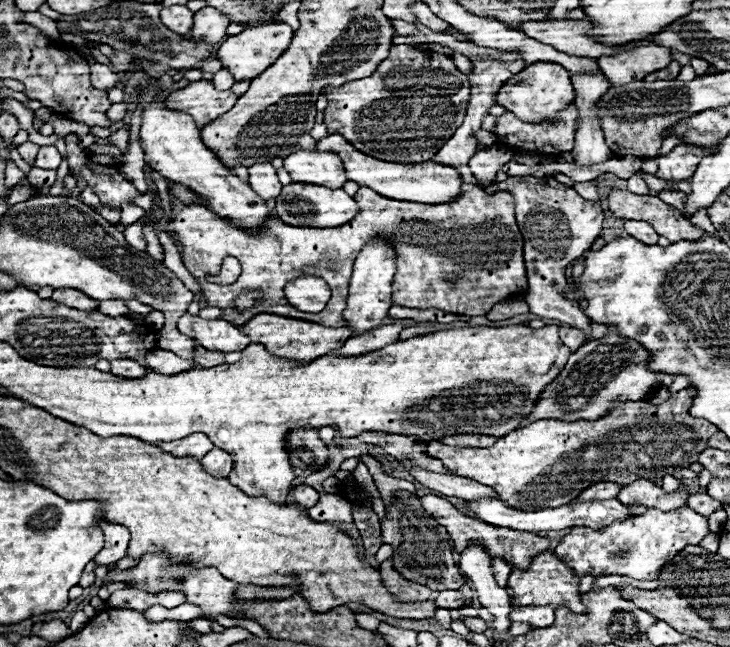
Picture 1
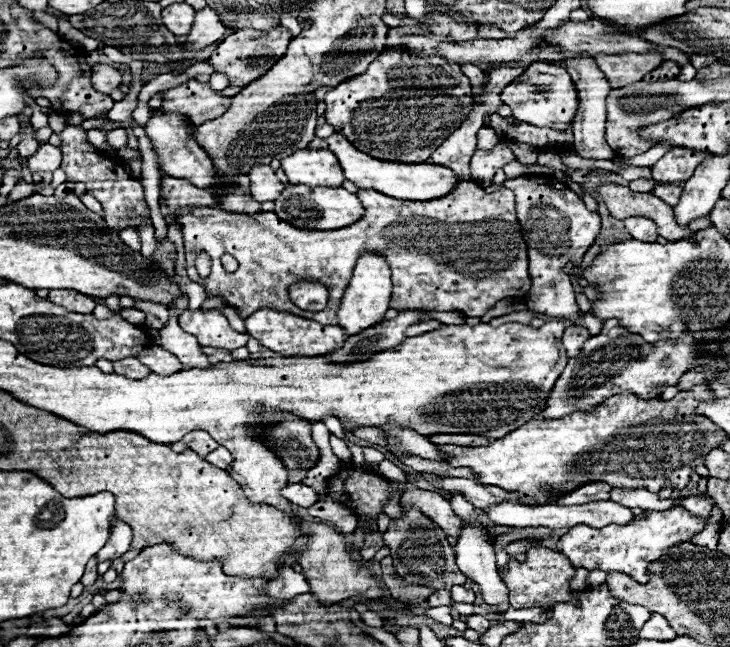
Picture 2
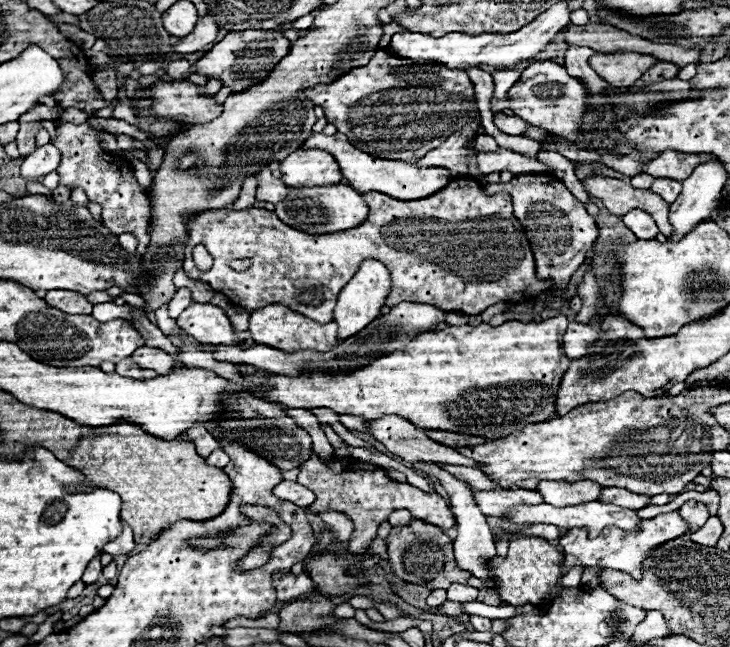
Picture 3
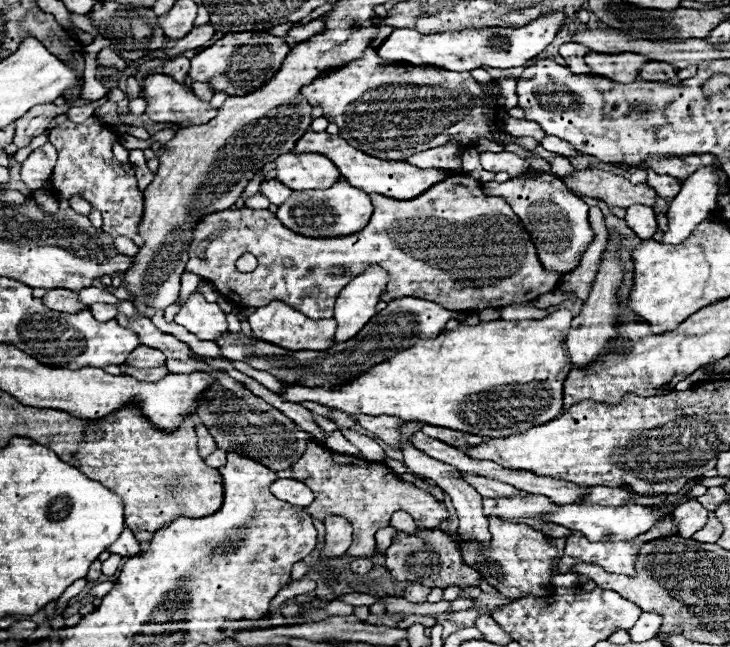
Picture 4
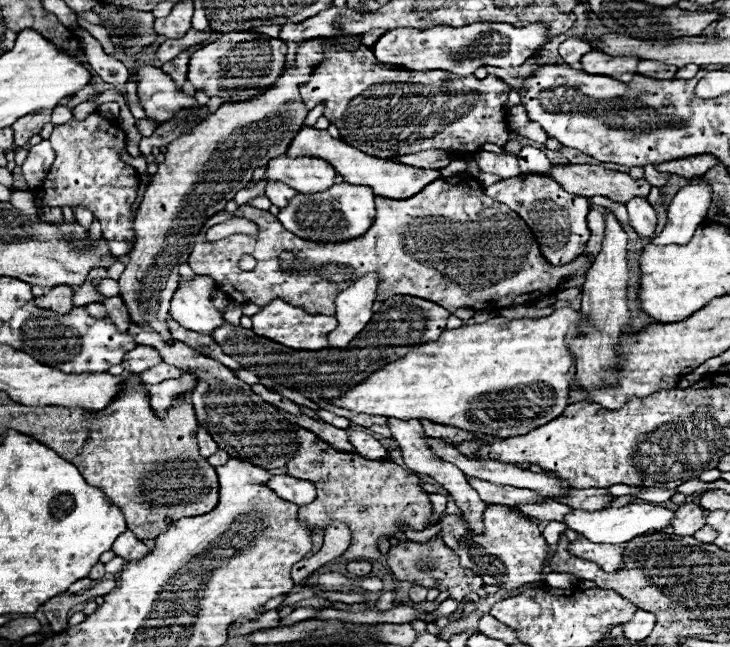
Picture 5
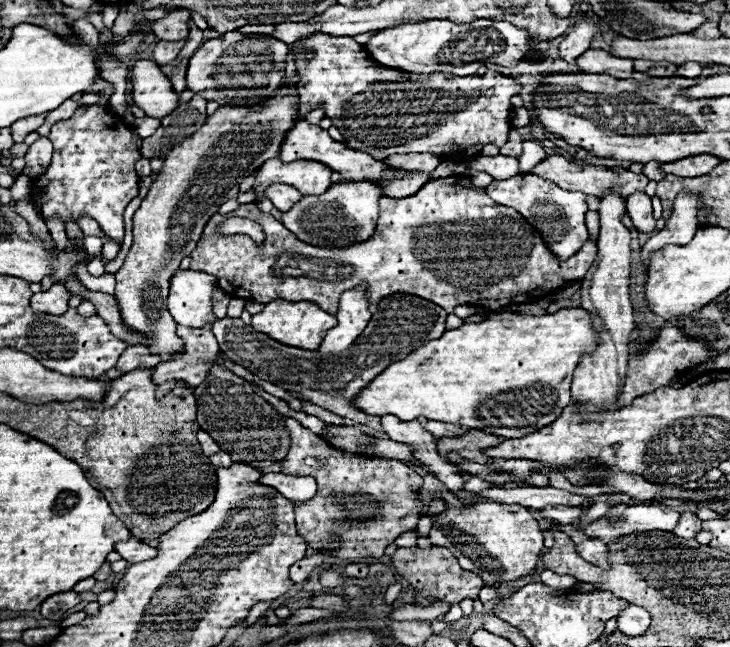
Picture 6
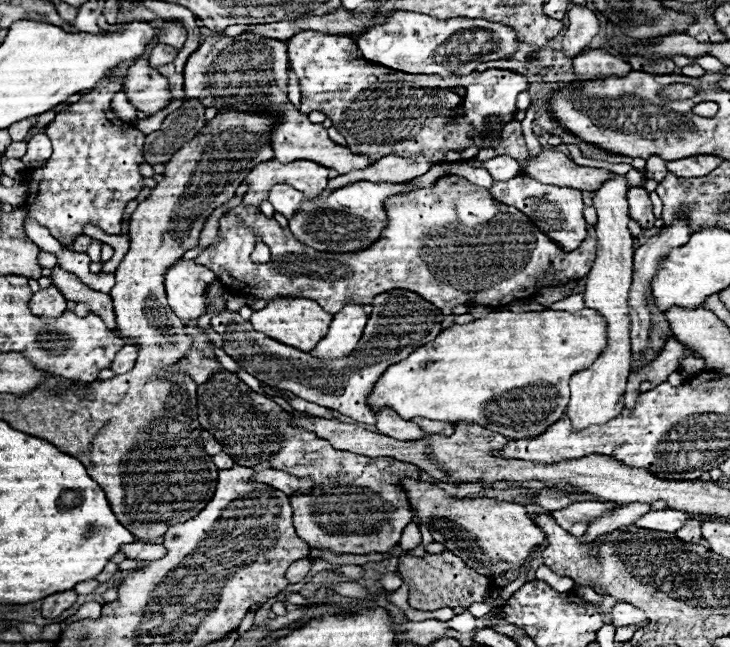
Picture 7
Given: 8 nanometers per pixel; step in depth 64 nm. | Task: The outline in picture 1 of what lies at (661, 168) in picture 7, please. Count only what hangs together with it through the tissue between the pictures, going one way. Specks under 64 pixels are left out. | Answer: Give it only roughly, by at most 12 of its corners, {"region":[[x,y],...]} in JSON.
{"region":[[660,190],[660,200],[682,210],[686,194],[680,190]]}

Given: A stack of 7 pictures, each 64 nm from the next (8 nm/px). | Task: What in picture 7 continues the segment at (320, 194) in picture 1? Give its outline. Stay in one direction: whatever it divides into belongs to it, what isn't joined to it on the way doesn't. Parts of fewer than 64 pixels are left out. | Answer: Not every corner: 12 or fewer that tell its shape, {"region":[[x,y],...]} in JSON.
{"region":[[434,164],[410,182],[356,182],[304,200],[290,230],[332,254],[372,246],[384,200],[448,174]]}

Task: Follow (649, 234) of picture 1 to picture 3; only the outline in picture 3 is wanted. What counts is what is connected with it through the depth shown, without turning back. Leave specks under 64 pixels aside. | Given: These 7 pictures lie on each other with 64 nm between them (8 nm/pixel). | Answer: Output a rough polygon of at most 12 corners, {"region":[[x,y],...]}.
{"region":[[640,208],[622,220],[638,240],[654,240],[658,226]]}

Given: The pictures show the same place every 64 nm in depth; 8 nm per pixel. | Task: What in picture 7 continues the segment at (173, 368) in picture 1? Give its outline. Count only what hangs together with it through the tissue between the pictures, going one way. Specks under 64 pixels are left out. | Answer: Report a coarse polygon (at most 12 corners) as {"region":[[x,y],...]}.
{"region":[[126,344],[116,352],[110,370],[126,374],[136,362],[138,348]]}

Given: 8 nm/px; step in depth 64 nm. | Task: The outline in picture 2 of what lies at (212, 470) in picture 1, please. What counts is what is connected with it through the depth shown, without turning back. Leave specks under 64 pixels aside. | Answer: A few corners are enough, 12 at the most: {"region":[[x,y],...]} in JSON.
{"region":[[218,446],[206,456],[216,468],[226,468],[232,456],[226,448]]}

